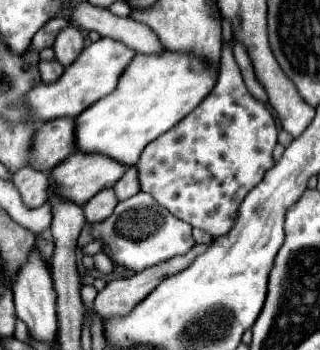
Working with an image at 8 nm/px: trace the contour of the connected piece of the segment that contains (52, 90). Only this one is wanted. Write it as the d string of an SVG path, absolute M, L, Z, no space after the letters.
M101 37L99 41L91 43L83 49L83 53L77 57L73 65L65 69L59 81L55 83L39 83L35 85L29 95L25 95L25 103L33 109L33 121L49 121L57 117L77 117L81 111L91 107L101 97L109 95L113 87L117 87L117 81L121 73L127 69L131 59L135 57L135 51L127 47L121 41Z

